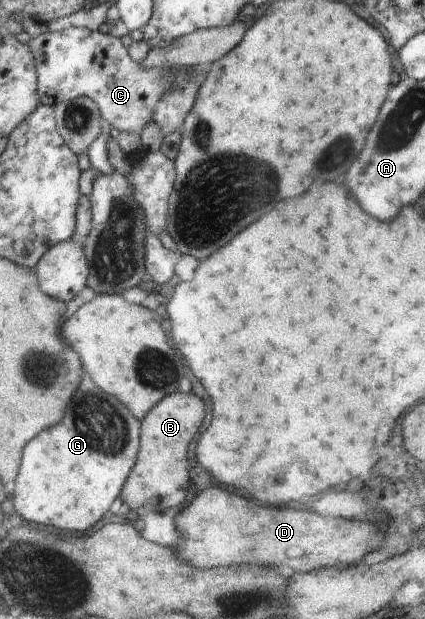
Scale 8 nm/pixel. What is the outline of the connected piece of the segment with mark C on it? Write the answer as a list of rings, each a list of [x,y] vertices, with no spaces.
[[[71,27],[61,32],[46,32],[36,38],[30,38],[27,43],[34,54],[37,66],[37,89],[40,92],[41,102],[52,106],[58,100],[73,100],[80,96],[90,98],[101,113],[104,124],[111,125],[114,132],[138,132],[153,119],[157,101],[165,95],[176,76],[183,76],[184,67],[162,64],[156,68],[146,69],[138,65],[134,57],[128,55],[126,47],[120,39],[108,33],[104,28],[94,30],[88,28]]]

